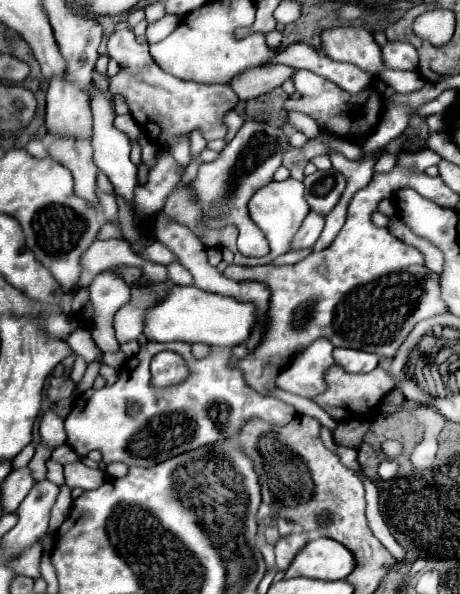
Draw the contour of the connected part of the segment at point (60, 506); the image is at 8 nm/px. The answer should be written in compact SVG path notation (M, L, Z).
M63 484L56 502L50 512L49 530L56 531L69 515L69 503L72 502L70 489Z

